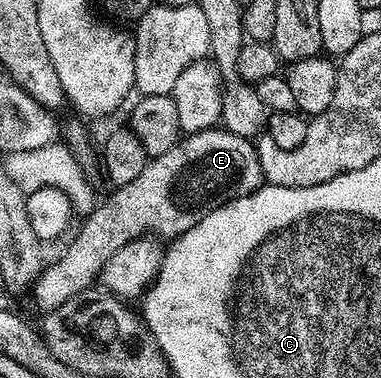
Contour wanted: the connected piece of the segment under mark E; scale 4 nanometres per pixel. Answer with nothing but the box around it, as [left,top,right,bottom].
[37,129,262,313]

